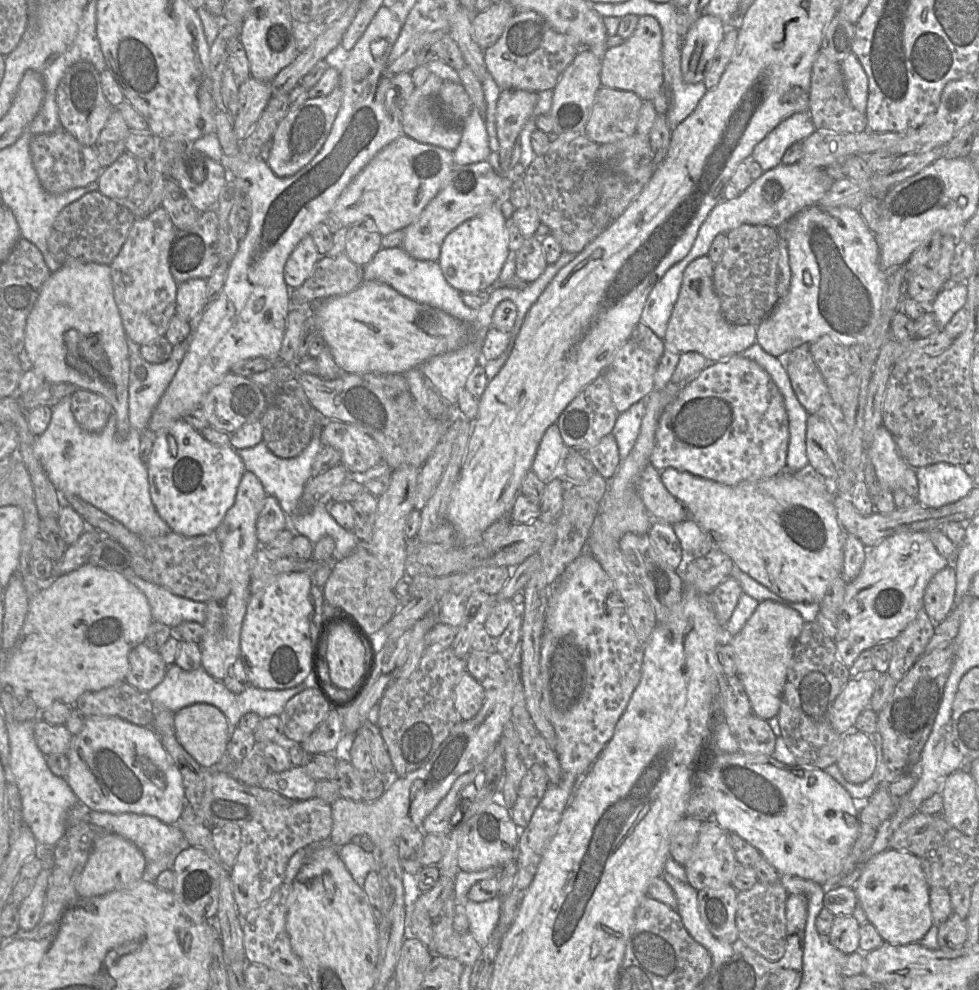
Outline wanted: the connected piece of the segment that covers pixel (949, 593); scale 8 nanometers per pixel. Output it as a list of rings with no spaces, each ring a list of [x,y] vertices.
[[[950,564],[929,581],[923,596],[923,610],[935,623],[942,622],[955,606],[956,572]]]

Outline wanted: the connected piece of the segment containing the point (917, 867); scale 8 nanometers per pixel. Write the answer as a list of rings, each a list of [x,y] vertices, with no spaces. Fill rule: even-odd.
[[[888,848],[865,865],[854,890],[869,923],[876,928],[884,942],[907,945],[919,943],[934,925],[929,888],[921,861],[916,855]]]

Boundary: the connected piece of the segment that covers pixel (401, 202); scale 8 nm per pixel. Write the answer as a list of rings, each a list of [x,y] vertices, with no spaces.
[[[402,134],[378,152],[347,185],[331,214],[345,227],[360,220],[372,219],[382,236],[403,230],[437,195],[454,166],[453,151],[418,142]]]

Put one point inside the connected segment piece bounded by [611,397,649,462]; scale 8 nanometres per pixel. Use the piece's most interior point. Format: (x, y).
(627, 426)

